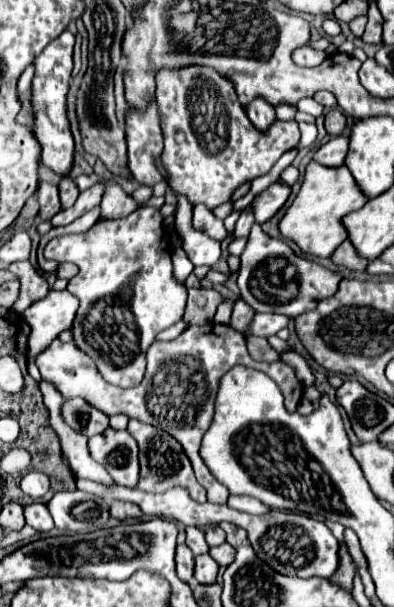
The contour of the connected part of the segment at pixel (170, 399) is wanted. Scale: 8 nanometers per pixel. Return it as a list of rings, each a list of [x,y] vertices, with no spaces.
[[[205,324],[205,326],[187,326],[185,332],[181,332],[171,342],[153,342],[147,350],[147,372],[139,386],[135,388],[119,388],[111,386],[103,380],[99,374],[95,362],[87,358],[73,342],[63,344],[61,340],[53,340],[47,350],[35,356],[35,364],[43,376],[43,380],[51,382],[63,398],[83,398],[93,408],[101,410],[107,416],[115,414],[127,414],[129,418],[135,418],[139,422],[157,426],[171,434],[189,456],[195,476],[199,484],[205,488],[207,500],[215,504],[223,504],[229,498],[229,490],[217,482],[217,478],[211,474],[209,468],[203,464],[203,458],[199,454],[201,438],[207,432],[207,428],[213,422],[215,414],[215,398],[219,390],[219,380],[235,366],[243,364],[255,370],[265,372],[269,378],[275,380],[279,390],[285,396],[285,408],[289,412],[297,410],[301,400],[301,382],[295,376],[295,370],[287,366],[285,362],[255,362],[247,352],[245,336],[225,324]]]

